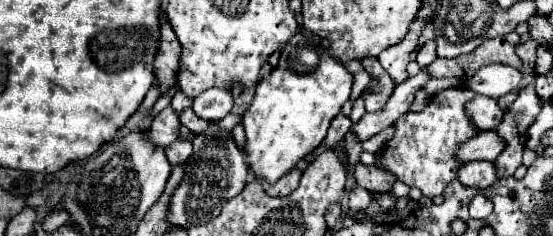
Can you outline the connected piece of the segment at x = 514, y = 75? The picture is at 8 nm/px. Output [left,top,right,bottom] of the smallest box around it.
[465,64,523,98]

